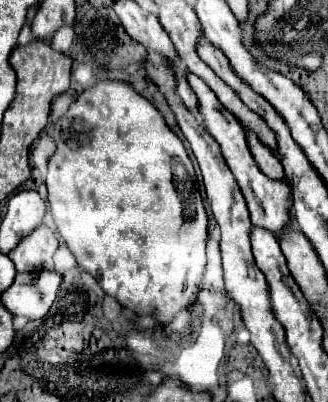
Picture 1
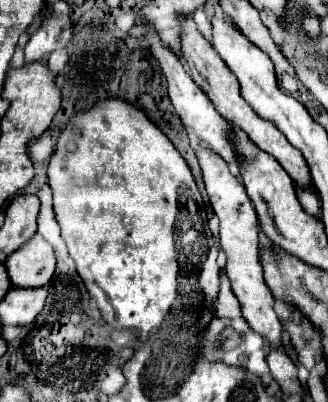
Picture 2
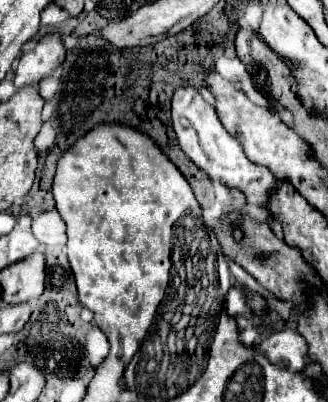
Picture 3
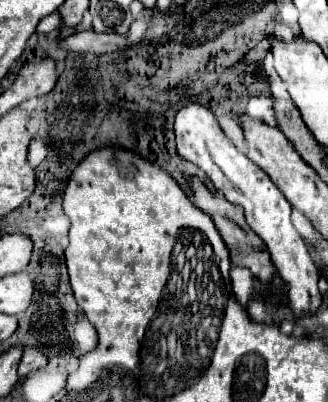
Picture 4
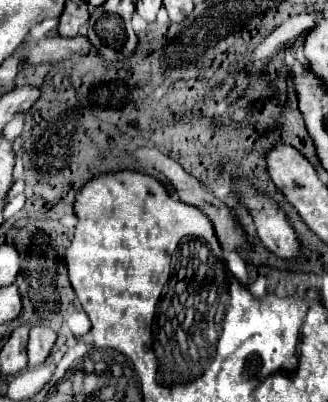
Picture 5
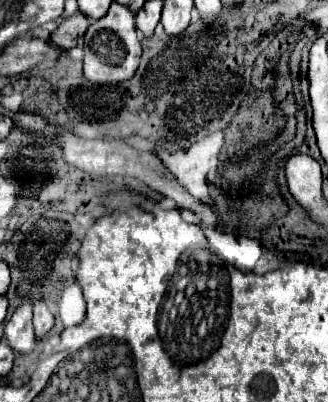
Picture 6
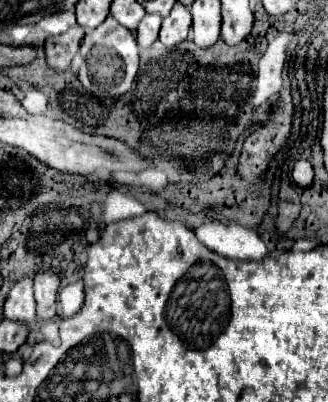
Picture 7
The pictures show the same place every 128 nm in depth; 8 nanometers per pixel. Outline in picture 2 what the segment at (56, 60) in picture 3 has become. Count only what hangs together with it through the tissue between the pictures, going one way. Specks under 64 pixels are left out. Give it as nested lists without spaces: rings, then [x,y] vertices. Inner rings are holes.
[[[46,16],[36,34],[30,36],[24,48],[24,62],[44,62],[58,48],[66,48],[72,38],[72,22],[68,16]]]

